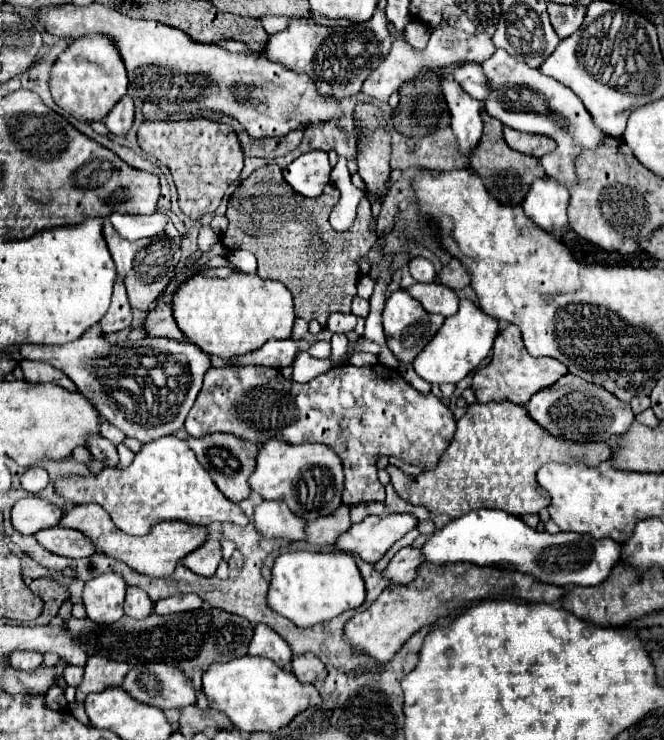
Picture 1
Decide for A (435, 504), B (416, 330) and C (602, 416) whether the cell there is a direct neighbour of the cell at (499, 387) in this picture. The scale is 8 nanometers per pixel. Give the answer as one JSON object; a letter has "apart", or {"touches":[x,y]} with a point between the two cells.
{"A":{"touches":[500,401]},"B":"apart","C":{"touches":[545,388]}}

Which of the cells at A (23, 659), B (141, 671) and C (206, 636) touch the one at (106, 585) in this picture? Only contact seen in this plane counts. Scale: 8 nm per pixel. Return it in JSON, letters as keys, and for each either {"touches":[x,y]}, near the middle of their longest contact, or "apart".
{"A":"apart","B":"apart","C":{"touches":[102,623]}}

